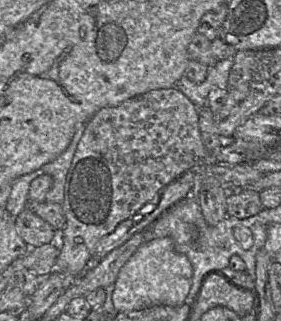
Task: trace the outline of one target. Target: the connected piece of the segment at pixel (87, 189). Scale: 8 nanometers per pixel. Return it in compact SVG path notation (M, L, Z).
M164 88L151 90L141 95L135 96L128 99L115 107L106 107L99 110L87 123L81 140L78 143L75 151L71 166L66 176L65 190L64 190L64 201L62 203L63 212L66 218L66 223L62 232L62 248L57 257L55 271L58 271L64 275L80 276L84 271L93 263L93 252L99 243L99 241L106 235L110 234L115 230L118 224L124 220L132 217L145 205L147 205L156 194L165 186L170 184L176 178L181 176L184 172L189 170L195 170L201 166L209 166L217 163L230 163L240 164L248 163L253 164L254 162L262 158L262 151L259 146L255 146L252 143L236 142L234 140L225 140L224 145L217 155L210 154L205 148L201 133L199 129L199 113L198 108L195 104L186 97L177 88Z

